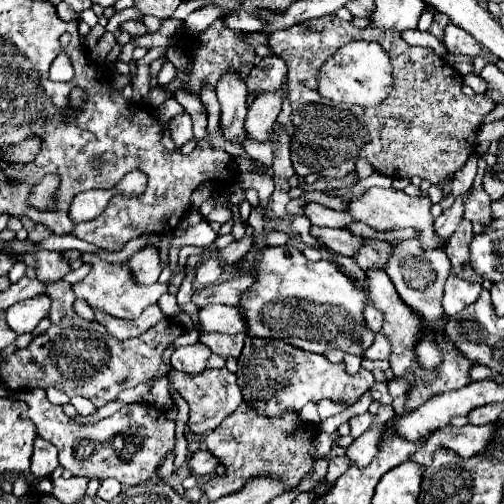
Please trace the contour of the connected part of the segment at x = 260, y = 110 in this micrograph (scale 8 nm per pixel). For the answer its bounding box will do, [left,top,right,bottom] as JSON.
[246,91,282,143]

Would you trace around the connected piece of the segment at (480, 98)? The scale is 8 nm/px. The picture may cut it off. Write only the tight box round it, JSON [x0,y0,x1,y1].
[268,15,496,183]

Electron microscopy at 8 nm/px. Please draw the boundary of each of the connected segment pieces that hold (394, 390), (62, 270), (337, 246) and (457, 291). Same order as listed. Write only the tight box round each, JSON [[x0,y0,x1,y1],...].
[[388,378,409,397],[34,251,70,281],[310,227,362,255],[442,273,482,315]]

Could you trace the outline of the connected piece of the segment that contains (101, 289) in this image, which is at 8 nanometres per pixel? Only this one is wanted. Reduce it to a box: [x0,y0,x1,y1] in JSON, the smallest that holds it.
[74,255,168,319]

